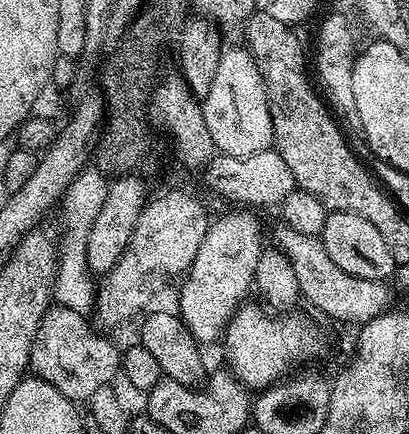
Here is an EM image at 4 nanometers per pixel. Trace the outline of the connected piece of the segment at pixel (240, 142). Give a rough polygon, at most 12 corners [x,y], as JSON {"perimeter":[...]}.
{"perimeter":[[229,47],[200,102],[213,148],[246,157],[270,148],[263,75]]}

